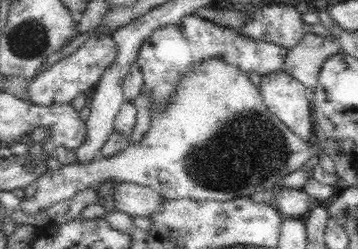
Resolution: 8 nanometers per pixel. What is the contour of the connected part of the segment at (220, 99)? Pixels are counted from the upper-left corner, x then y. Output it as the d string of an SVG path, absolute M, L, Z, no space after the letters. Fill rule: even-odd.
M211 59L185 73L166 107L152 114L150 128L140 142L127 146L123 152L109 158L99 154L87 164L50 165L49 169L35 180L37 189L33 196L20 200L19 209L27 215L38 215L82 190L89 187L98 190L103 183L109 181L148 186L165 199L228 201L278 187L285 176L299 170L315 155L319 155L315 145L297 137L283 121L267 109L259 89L251 83L247 73L243 73L235 65L228 65L223 59Z

